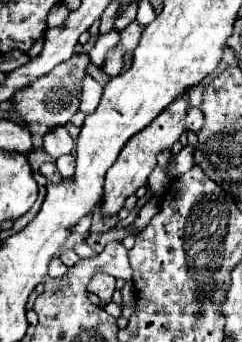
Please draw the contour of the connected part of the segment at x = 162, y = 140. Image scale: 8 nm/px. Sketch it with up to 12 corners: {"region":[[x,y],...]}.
{"region":[[187,96],[173,100],[105,174],[103,220],[147,184],[157,154],[185,132]]}

